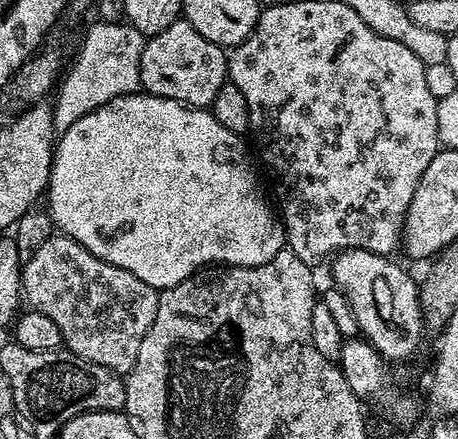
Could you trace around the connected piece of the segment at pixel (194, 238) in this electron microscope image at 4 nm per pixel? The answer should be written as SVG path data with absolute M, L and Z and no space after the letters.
M132 94L116 97L98 109L83 114L66 127L65 133L60 133L53 149L53 165L49 175L47 189L47 211L53 217L56 231L62 236L70 236L79 246L91 250L95 258L103 258L103 262L111 262L111 266L119 266L135 278L147 282L147 286L155 289L170 288L183 282L195 272L200 272L206 266L232 266L246 268L259 266L275 254L279 254L286 247L285 229L278 213L269 209L253 172L249 169L249 156L245 153L245 144L240 135L227 126L219 126L212 111L203 108L190 108L187 104L180 104L178 100L168 100L162 96L148 94Z

